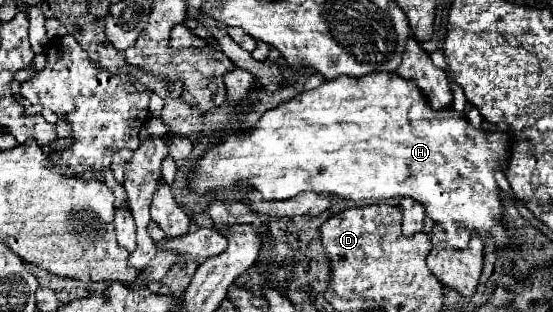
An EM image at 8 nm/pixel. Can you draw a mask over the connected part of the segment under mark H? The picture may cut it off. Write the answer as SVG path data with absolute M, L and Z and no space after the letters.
M373 73L373 75L365 75L365 77L349 77L349 75L339 75L335 79L325 81L321 87L311 89L307 93L297 95L295 99L289 99L285 103L279 103L275 109L269 109L249 131L245 133L229 133L229 137L219 143L213 145L211 149L207 149L197 165L193 167L193 173L189 175L189 187L197 193L197 195L211 195L219 189L239 189L241 185L253 187L259 193L263 193L265 201L283 201L283 199L291 199L303 191L313 191L313 193L331 193L337 197L343 197L347 201L353 201L353 205L367 205L367 203L381 203L385 199L391 197L411 197L415 201L419 201L425 207L427 217L431 217L437 225L441 225L445 229L447 235L447 243L453 245L455 249L465 249L471 235L479 233L479 235L491 235L493 241L503 247L509 239L507 229L501 225L501 213L503 213L503 205L499 201L499 189L495 183L495 169L501 167L505 169L507 163L507 155L509 155L509 147L513 141L509 141L509 133L485 133L481 129L475 129L465 117L461 117L457 111L453 109L445 109L445 111L433 111L429 107L429 103L425 101L425 97L421 95L421 91L417 89L415 81L403 79L397 73Z

